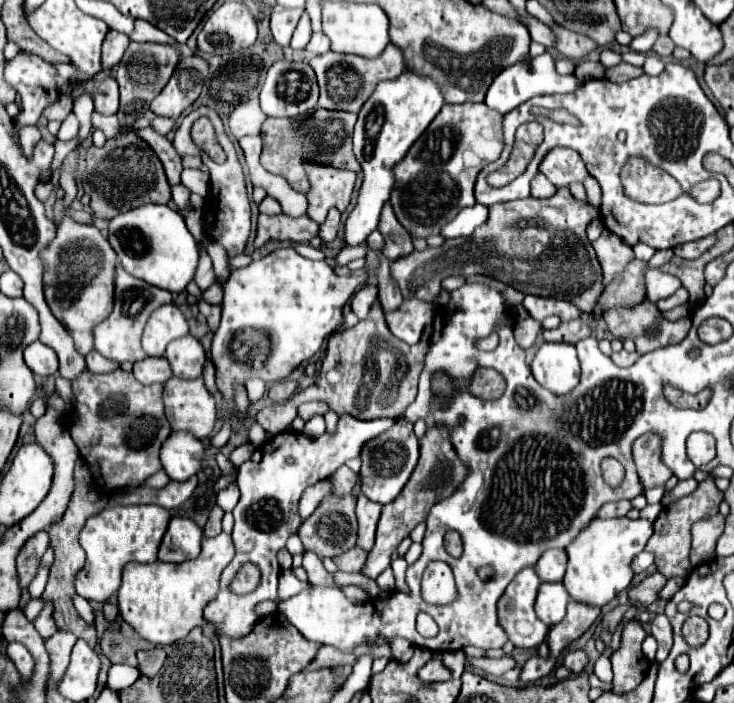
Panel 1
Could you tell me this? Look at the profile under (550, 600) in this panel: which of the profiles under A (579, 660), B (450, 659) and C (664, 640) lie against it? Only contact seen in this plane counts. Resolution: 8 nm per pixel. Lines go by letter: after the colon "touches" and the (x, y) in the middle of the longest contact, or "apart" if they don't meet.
A: apart
B: apart
C: apart

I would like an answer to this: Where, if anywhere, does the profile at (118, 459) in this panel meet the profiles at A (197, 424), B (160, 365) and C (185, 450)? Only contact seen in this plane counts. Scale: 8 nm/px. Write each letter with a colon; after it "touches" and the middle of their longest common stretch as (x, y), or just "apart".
A: touches (164, 409)
B: touches (144, 384)
C: touches (161, 449)

